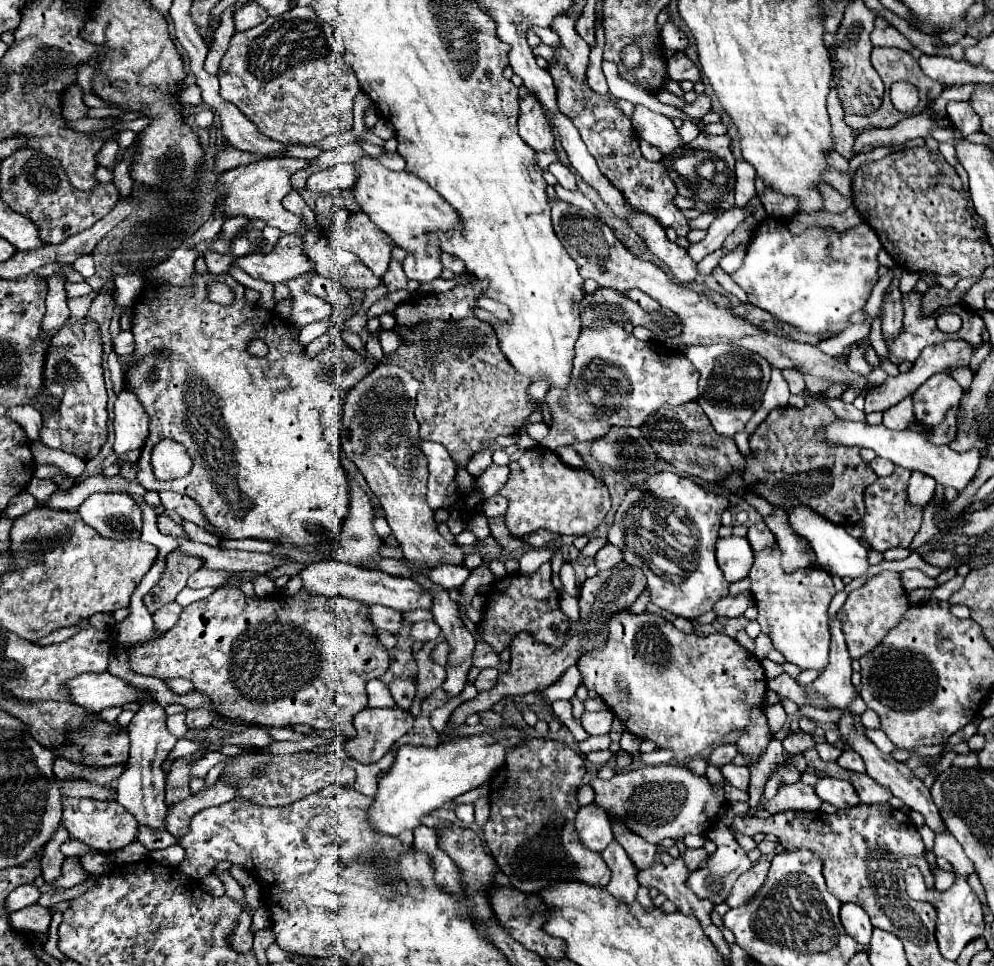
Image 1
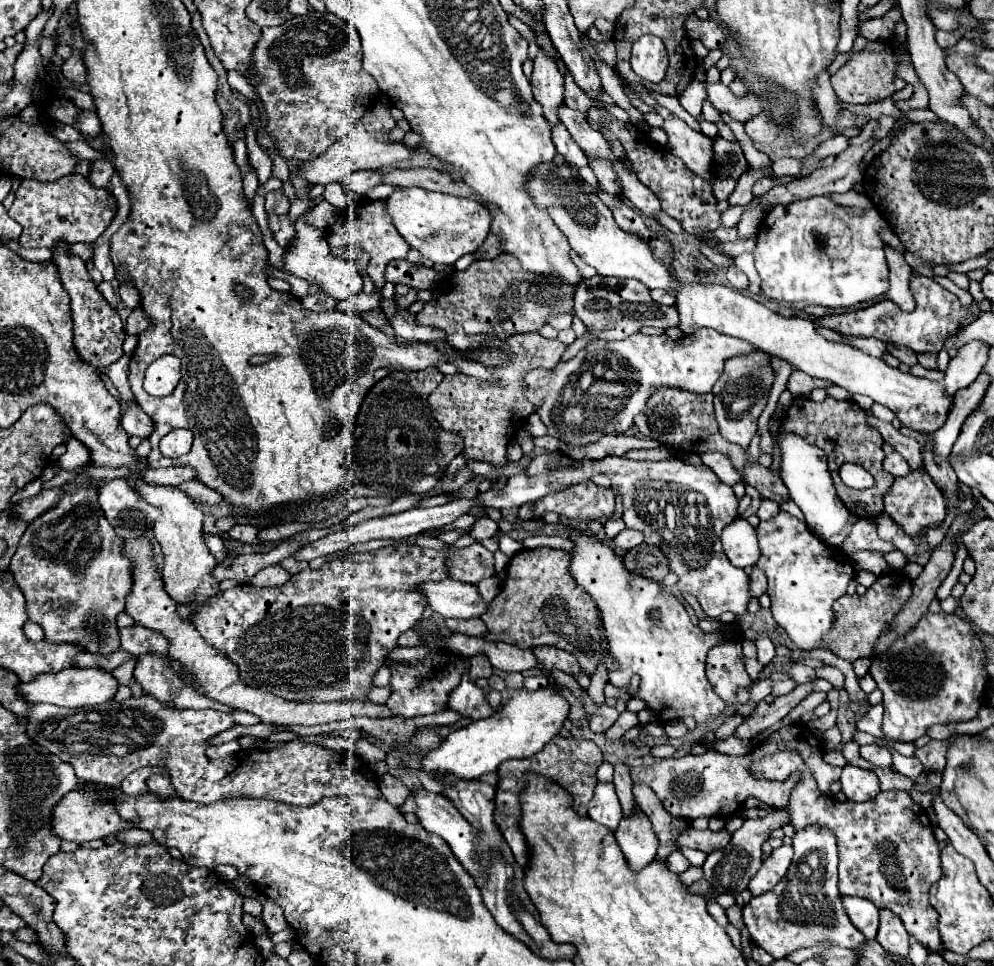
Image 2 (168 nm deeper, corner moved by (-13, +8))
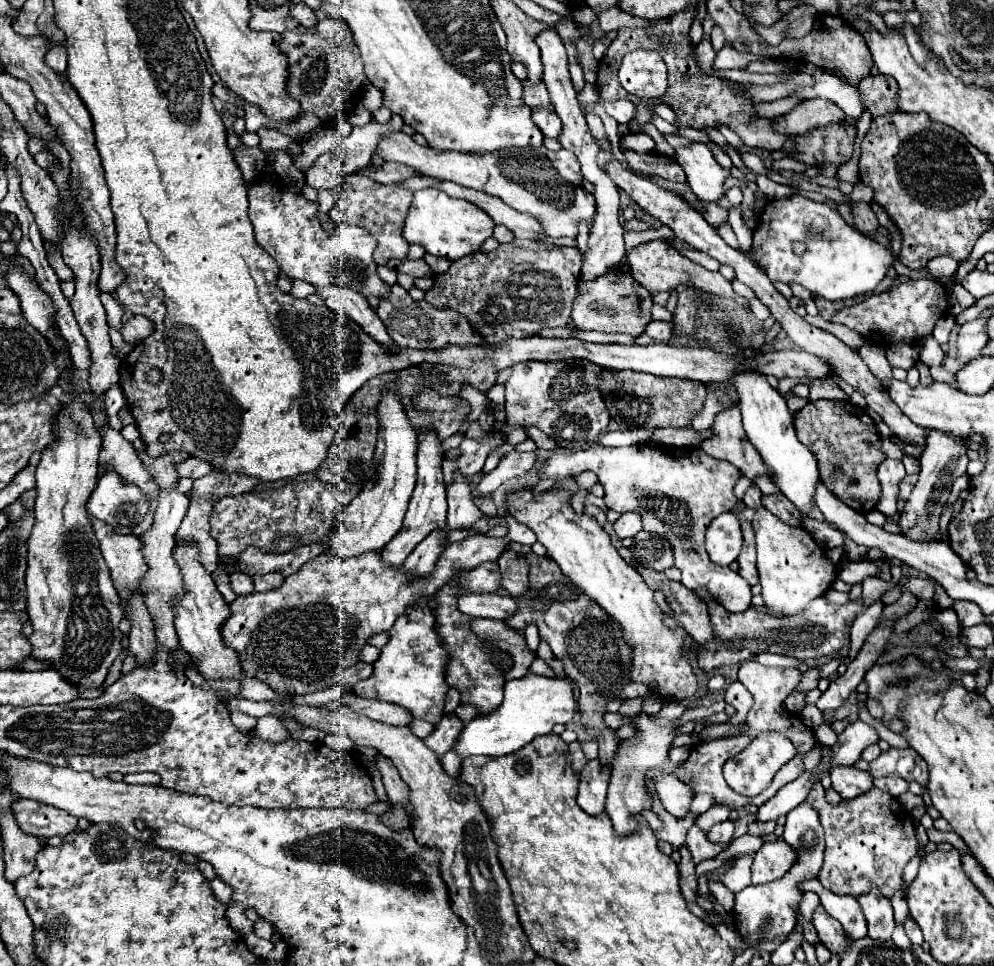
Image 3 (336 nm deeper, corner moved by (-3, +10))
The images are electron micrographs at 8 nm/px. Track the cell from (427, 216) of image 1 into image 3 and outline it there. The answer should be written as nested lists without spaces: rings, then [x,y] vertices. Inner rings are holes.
[[[426,188],[426,190],[414,192],[414,198],[402,228],[402,236],[408,244],[420,244],[428,254],[442,256],[448,260],[458,260],[462,256],[476,252],[480,244],[492,236],[492,228],[494,228],[494,222],[478,206],[466,200],[450,198],[444,192],[438,192],[436,188]]]

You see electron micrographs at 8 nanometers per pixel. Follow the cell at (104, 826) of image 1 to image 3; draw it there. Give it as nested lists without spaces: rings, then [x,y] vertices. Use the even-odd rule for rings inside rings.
[[[18,800],[14,802],[14,818],[18,826],[32,836],[52,838],[60,836],[66,838],[78,828],[78,818],[70,816],[66,810],[40,804],[36,800]]]

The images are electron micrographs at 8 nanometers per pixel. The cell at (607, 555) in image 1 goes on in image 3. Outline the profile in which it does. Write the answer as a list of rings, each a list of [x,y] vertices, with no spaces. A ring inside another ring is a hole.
[[[626,514],[626,516],[620,516],[616,522],[614,522],[614,532],[618,538],[632,538],[636,536],[638,532],[642,530],[642,522],[640,522],[640,516],[634,516],[634,514]]]

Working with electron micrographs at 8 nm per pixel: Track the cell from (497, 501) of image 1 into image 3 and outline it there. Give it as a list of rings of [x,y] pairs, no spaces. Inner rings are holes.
[[[636,444],[624,448],[602,448],[592,446],[574,454],[556,452],[538,466],[538,480],[564,482],[576,478],[580,472],[592,470],[598,482],[604,486],[606,506],[618,514],[638,512],[646,532],[654,532],[670,540],[674,550],[674,566],[682,572],[682,584],[690,590],[700,586],[724,606],[728,612],[742,612],[750,608],[750,584],[734,570],[726,566],[716,566],[702,544],[706,526],[722,512],[732,512],[736,506],[736,496],[732,492],[736,480],[740,478],[738,468],[726,460],[716,460],[704,450],[696,448],[666,448],[654,444]]]

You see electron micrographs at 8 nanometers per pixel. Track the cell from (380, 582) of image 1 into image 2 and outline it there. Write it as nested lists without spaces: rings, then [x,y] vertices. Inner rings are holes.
[[[454,578],[442,582],[426,582],[420,586],[428,606],[442,618],[480,618],[488,608],[474,584],[464,584]]]

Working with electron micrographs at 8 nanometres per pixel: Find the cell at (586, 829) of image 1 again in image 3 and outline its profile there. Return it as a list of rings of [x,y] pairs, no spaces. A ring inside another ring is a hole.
[[[590,760],[582,770],[578,788],[578,806],[586,814],[598,816],[604,812],[608,780],[610,780],[610,770],[602,768],[598,760]]]

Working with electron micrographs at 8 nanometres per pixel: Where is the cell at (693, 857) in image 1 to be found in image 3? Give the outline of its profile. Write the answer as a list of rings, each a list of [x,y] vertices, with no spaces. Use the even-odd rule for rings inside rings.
[[[726,820],[726,822],[720,822],[720,824],[714,824],[710,830],[708,830],[708,834],[706,834],[706,838],[710,840],[710,842],[730,842],[732,840],[732,832],[734,832],[734,824],[730,822],[730,820]]]

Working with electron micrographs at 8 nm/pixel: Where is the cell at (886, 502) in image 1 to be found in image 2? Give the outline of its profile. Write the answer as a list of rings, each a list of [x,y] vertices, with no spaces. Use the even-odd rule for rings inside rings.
[[[912,470],[908,476],[894,480],[894,486],[884,496],[884,512],[898,526],[902,526],[908,536],[918,536],[920,530],[930,528],[934,524],[942,524],[942,520],[946,516],[946,502],[944,502],[942,492],[932,482],[932,478],[928,476],[926,470],[922,470],[922,472],[920,470]]]

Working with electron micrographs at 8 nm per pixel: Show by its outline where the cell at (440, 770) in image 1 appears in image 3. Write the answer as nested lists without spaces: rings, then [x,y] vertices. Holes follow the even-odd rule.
[[[526,674],[520,680],[510,680],[504,684],[502,704],[488,714],[472,718],[464,726],[460,736],[454,740],[452,750],[462,760],[470,756],[506,756],[530,744],[534,738],[550,734],[554,724],[570,722],[574,712],[576,702],[568,678],[546,678],[540,674]]]

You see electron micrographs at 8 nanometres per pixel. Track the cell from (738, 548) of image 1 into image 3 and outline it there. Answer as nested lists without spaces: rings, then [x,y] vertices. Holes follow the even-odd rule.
[[[728,512],[712,520],[706,530],[706,552],[714,564],[728,566],[742,550],[742,530],[736,514]]]

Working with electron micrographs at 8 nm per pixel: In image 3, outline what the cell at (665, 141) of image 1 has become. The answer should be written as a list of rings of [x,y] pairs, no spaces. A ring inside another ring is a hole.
[[[690,142],[688,146],[676,148],[676,162],[686,172],[688,184],[700,200],[716,202],[720,196],[724,196],[722,184],[728,172],[718,166],[710,146],[702,142]]]

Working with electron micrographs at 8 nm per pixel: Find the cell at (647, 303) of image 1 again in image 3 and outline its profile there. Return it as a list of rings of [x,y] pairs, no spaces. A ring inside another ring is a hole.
[[[650,240],[644,244],[638,244],[636,248],[632,248],[626,254],[626,260],[630,264],[630,272],[632,276],[650,292],[650,294],[658,294],[658,292],[670,292],[676,290],[680,284],[692,284],[696,288],[720,294],[720,296],[728,296],[734,298],[738,304],[748,304],[744,298],[736,296],[732,290],[732,284],[720,274],[720,272],[710,272],[704,266],[692,262],[690,258],[682,256],[676,248],[672,248],[666,240]]]

